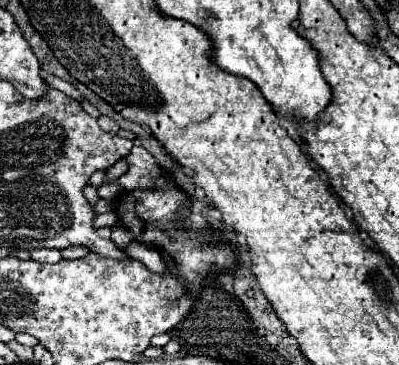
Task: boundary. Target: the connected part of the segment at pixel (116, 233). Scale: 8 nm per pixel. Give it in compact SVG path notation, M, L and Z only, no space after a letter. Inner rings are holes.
M115 225L112 227L111 240L118 248L122 249L132 241L132 238L125 228Z

